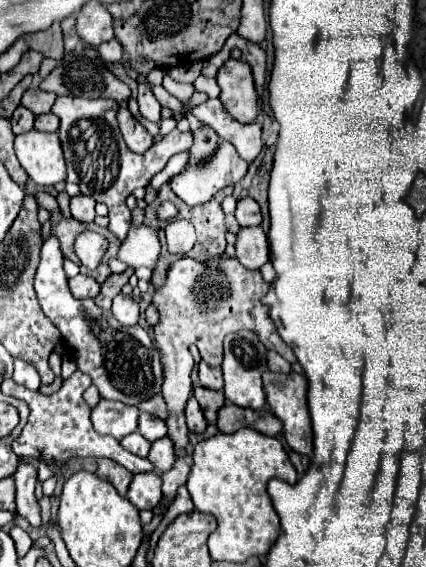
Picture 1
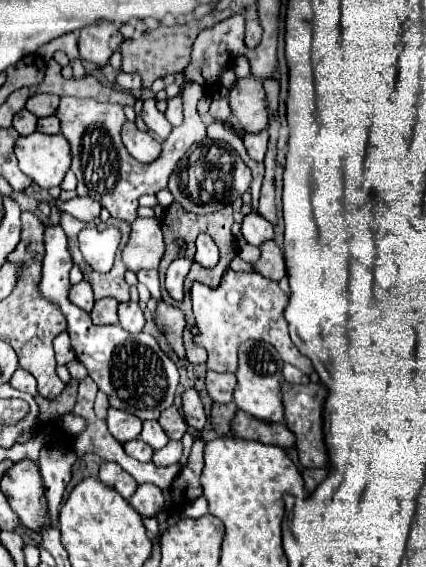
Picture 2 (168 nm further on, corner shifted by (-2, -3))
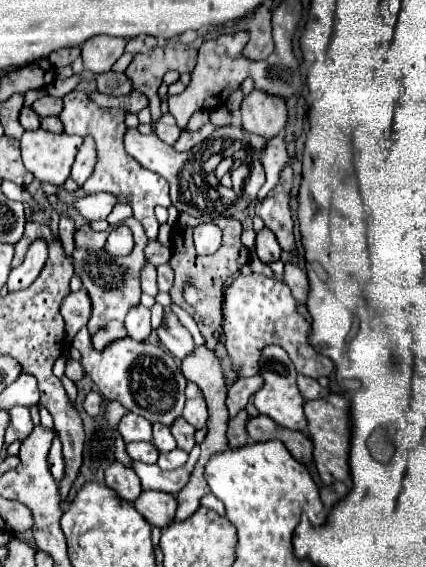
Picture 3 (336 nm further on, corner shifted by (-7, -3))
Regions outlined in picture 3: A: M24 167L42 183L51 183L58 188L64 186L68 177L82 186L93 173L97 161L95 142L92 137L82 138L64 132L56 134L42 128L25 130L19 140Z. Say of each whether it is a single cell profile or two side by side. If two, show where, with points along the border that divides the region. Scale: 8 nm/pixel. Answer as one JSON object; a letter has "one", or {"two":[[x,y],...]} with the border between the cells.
{"A":{"two":[[83,138],[70,167],[71,176]]}}

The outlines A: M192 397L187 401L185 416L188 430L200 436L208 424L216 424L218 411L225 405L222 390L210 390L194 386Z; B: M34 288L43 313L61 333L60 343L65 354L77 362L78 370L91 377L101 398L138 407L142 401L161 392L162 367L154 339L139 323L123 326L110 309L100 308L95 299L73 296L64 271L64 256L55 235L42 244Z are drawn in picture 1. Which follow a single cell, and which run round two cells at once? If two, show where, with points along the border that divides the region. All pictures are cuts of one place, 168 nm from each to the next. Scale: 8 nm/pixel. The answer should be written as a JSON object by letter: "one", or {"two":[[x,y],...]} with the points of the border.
{"A":{"two":[[192,397],[195,398],[208,423]]},"B":"one"}

